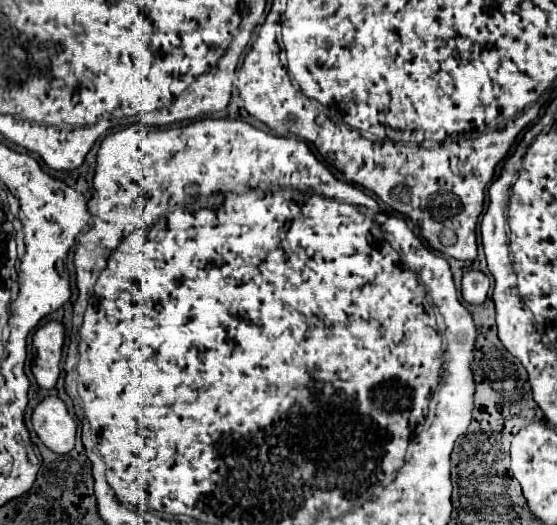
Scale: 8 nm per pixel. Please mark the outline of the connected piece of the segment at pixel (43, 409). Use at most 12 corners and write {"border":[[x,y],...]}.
{"border":[[58,397],[32,413],[36,437],[54,453],[74,449],[76,421]]}

